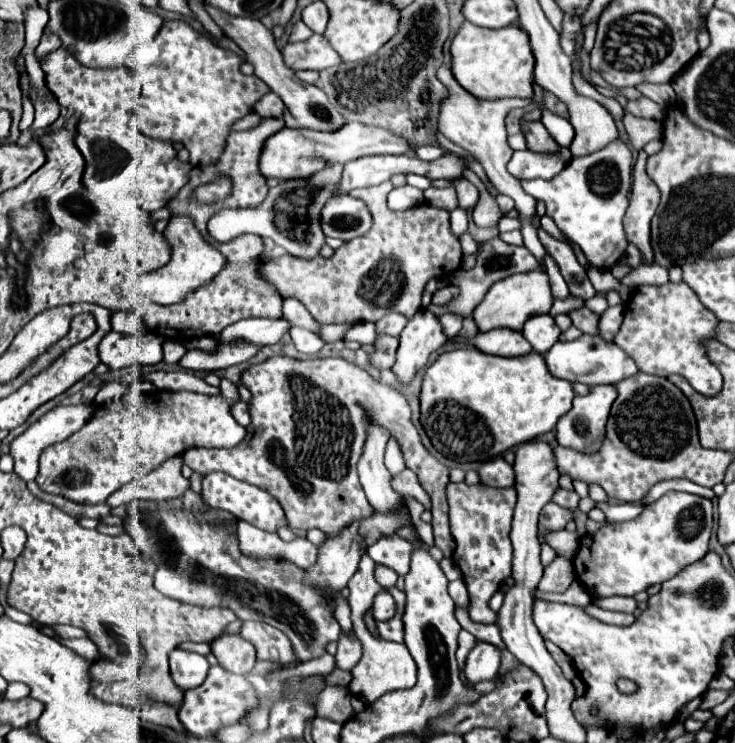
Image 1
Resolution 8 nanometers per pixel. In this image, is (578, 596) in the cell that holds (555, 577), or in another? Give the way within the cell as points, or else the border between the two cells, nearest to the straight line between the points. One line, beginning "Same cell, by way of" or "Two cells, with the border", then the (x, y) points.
Two cells, with the border (537, 589), (539, 589), (541, 592), (546, 593), (565, 592), (565, 590), (569, 589), (569, 586), (571, 586), (575, 578)

